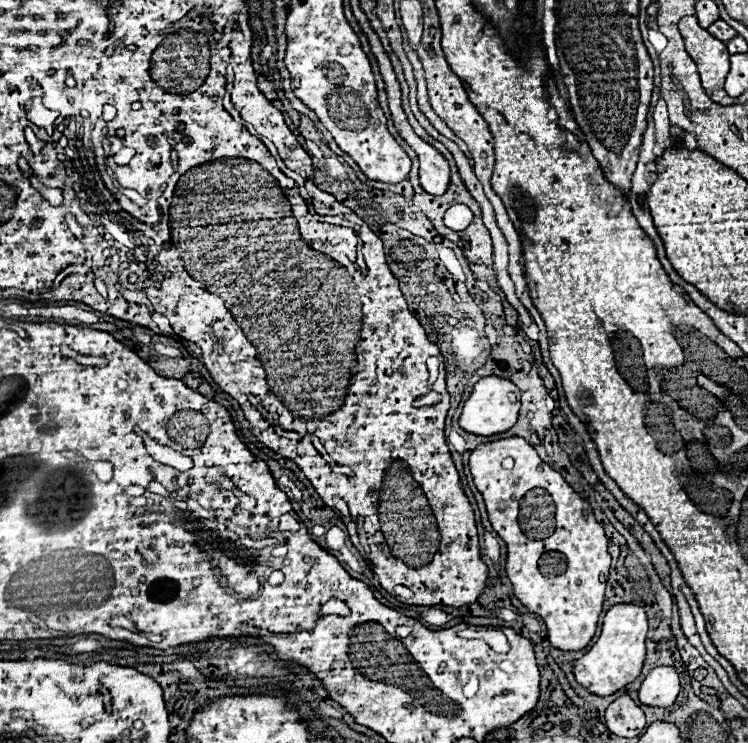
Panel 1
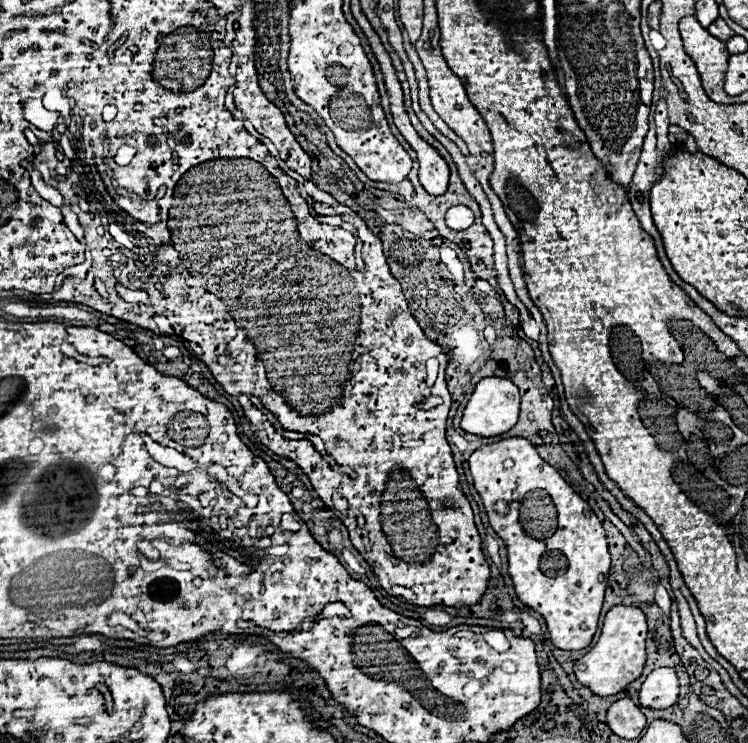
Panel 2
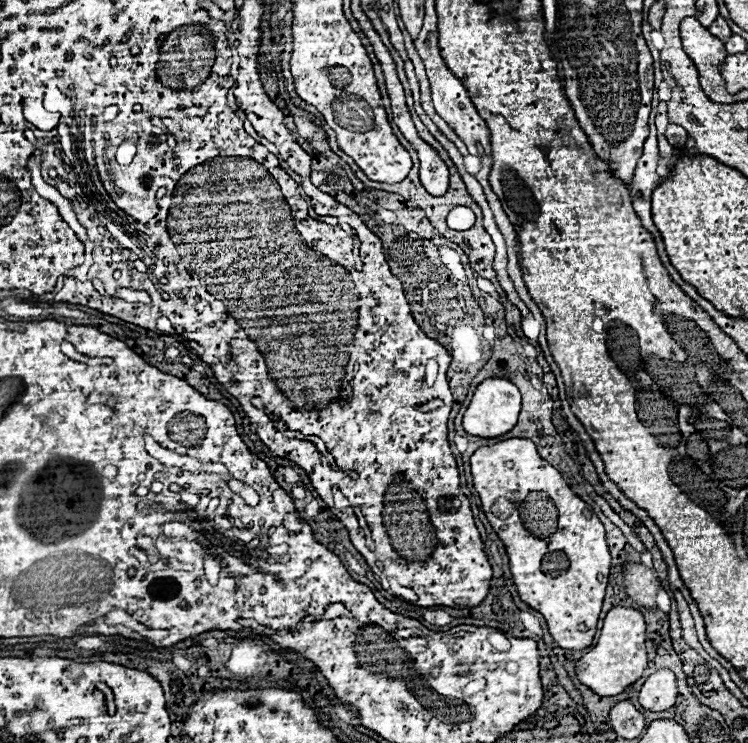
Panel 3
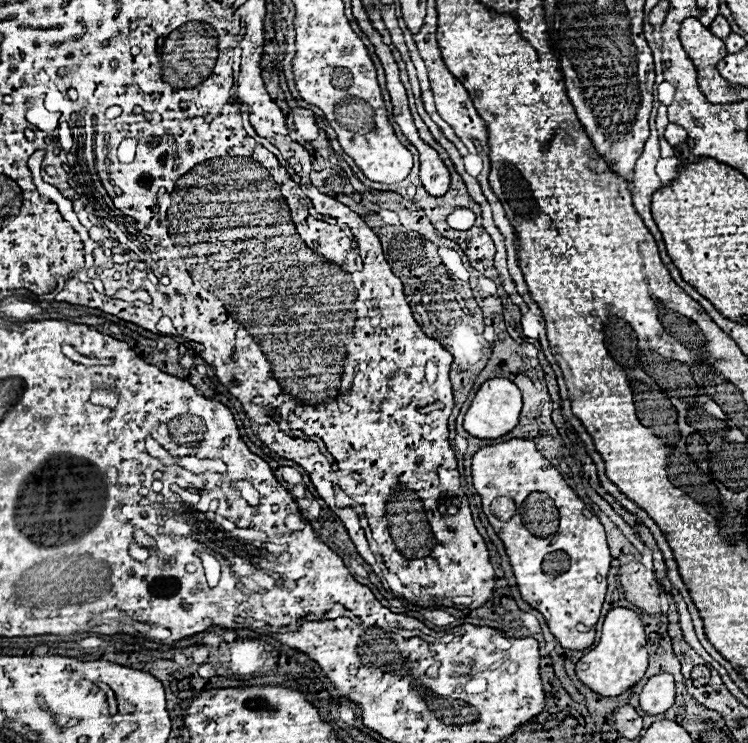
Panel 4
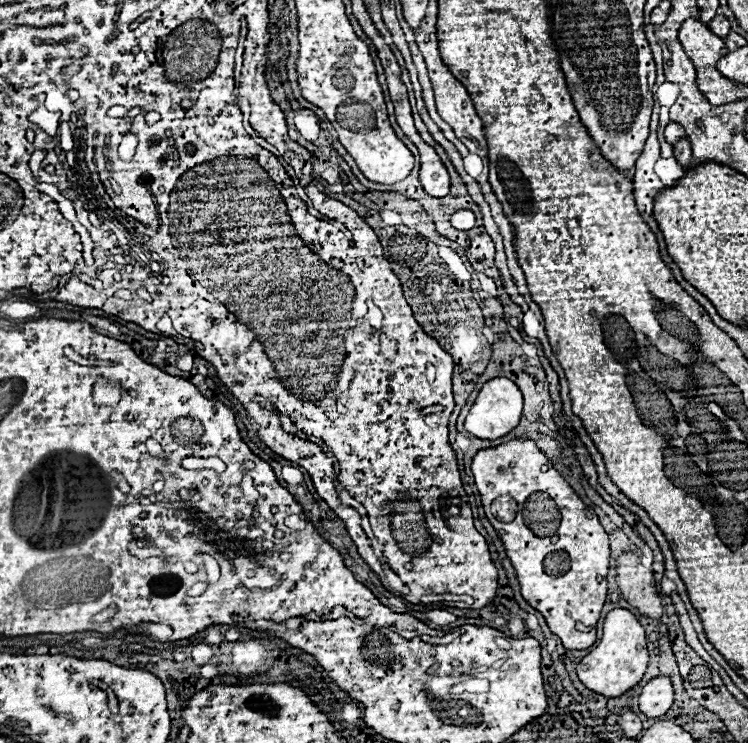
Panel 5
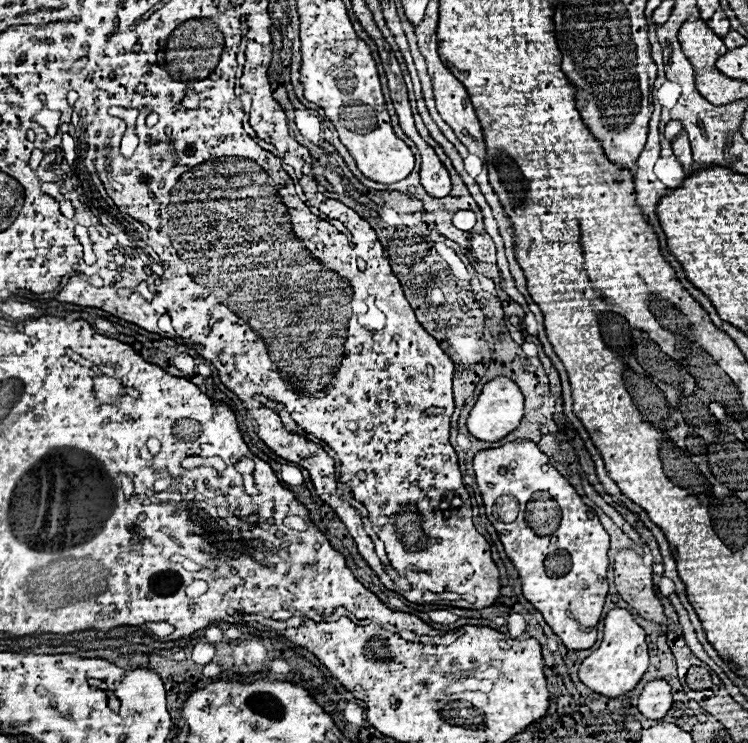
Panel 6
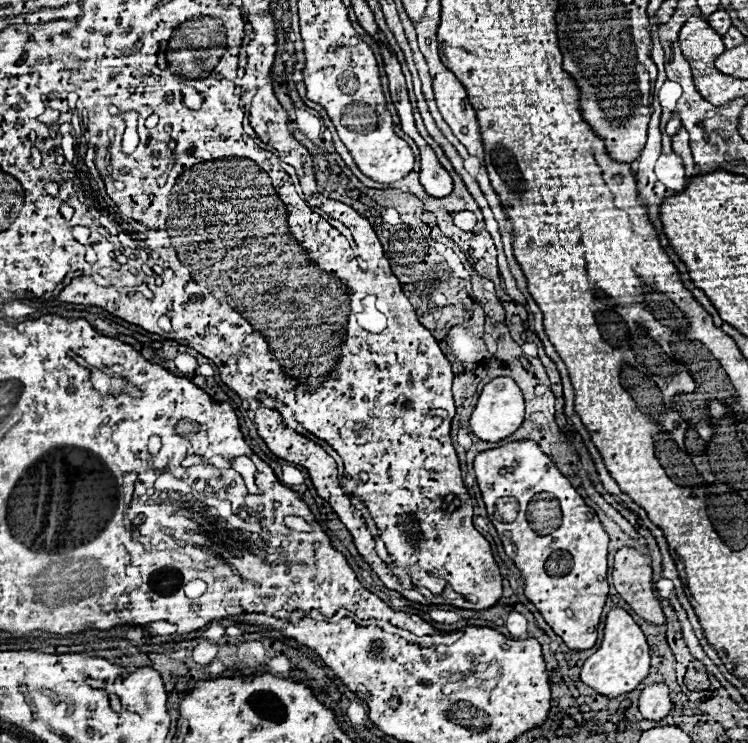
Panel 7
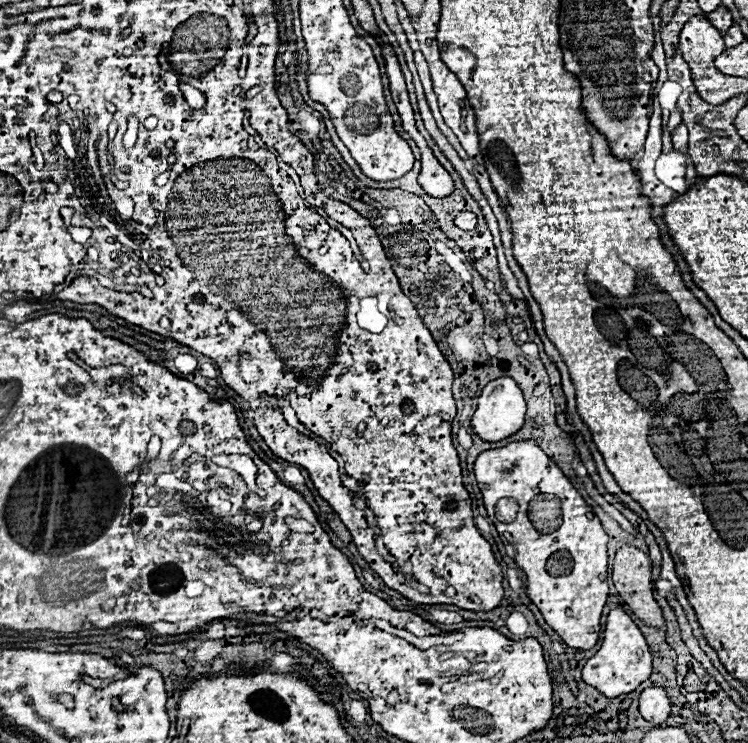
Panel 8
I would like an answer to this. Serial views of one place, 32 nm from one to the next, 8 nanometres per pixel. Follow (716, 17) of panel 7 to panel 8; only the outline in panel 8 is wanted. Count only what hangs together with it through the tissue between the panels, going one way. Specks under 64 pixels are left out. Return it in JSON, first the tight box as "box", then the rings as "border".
{"box":[706,4,732,34],"border":[[[722,4],[716,8],[716,12],[708,14],[706,18],[708,18],[708,20],[710,20],[710,24],[712,24],[718,32],[722,32],[722,34],[732,26],[732,16],[730,16],[730,12],[728,12]]]}

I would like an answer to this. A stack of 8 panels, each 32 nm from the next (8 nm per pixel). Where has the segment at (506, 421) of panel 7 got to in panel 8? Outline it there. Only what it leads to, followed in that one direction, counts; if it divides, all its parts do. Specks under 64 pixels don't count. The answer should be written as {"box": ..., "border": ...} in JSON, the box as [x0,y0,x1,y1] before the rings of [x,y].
{"box":[470,376,526,442],"border":[[[502,376],[502,378],[496,378],[496,380],[492,380],[484,386],[470,424],[472,424],[472,430],[482,440],[500,442],[500,440],[512,436],[512,434],[516,434],[522,428],[524,412],[526,412],[526,402],[522,398],[522,390],[518,388],[518,384],[512,378]]]}

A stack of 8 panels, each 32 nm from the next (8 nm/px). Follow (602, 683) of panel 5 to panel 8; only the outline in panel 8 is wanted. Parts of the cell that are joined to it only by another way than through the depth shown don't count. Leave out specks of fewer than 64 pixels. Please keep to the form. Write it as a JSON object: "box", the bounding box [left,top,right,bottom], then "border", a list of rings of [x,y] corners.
{"box":[582,608,652,698],"border":[[[622,608],[610,610],[610,614],[606,618],[602,646],[584,664],[582,680],[588,686],[594,686],[606,698],[616,698],[620,694],[634,692],[650,676],[650,672],[652,672],[652,654],[648,650],[644,634],[640,632],[640,628],[634,624],[634,620]]]}

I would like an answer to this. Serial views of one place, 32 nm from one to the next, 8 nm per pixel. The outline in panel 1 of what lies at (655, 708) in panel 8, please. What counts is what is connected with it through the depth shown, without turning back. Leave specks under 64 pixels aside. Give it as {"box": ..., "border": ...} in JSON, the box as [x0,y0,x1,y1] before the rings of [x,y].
{"box":[638,666,680,708],"border":[[[656,666],[644,678],[638,690],[638,698],[646,706],[666,708],[676,702],[678,692],[680,692],[678,672],[672,666]]]}

